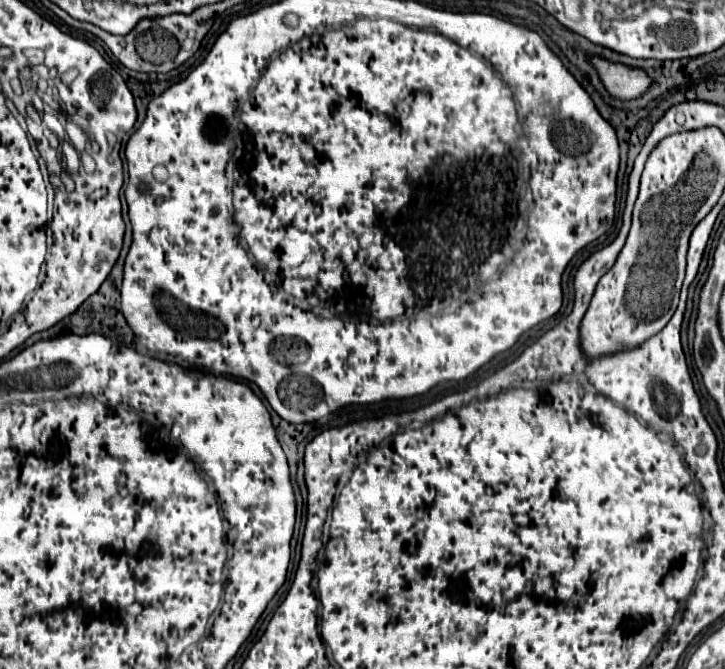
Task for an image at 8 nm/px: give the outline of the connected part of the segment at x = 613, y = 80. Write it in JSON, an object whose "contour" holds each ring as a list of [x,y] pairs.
{"contour":[[[588,55],[588,61],[598,71],[606,91],[620,101],[642,97],[654,85],[654,79],[644,69],[612,63],[602,55]]]}

